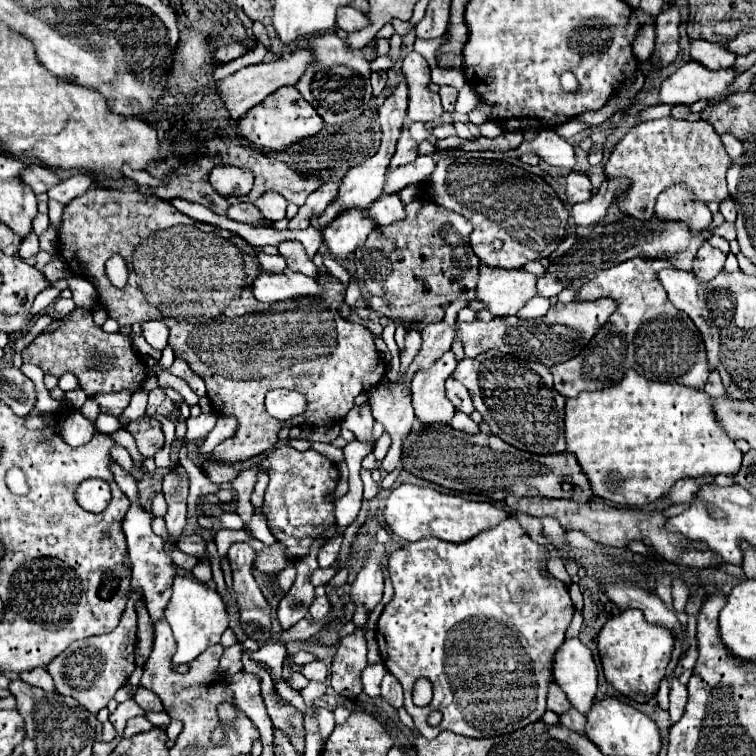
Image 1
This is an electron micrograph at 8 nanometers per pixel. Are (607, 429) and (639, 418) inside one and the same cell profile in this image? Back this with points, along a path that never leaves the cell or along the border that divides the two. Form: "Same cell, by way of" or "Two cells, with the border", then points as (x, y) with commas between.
Same cell, by way of (616, 413)

